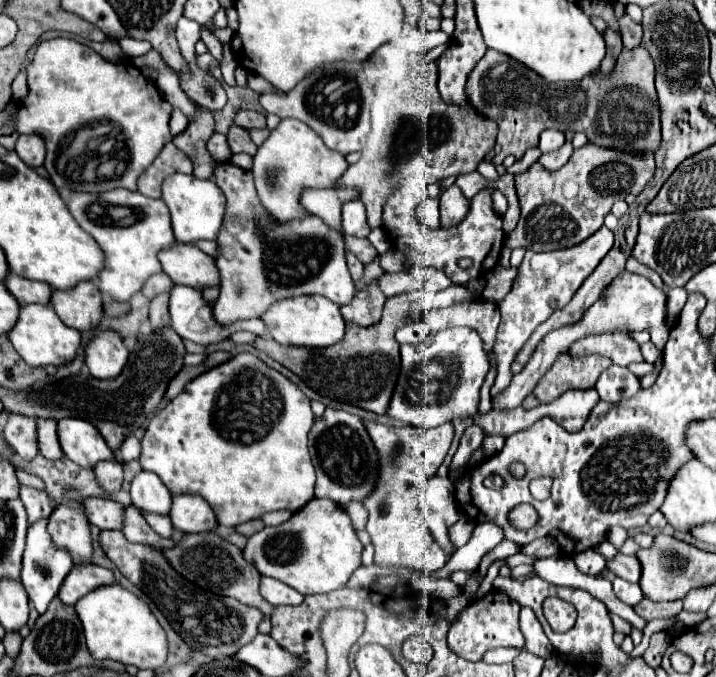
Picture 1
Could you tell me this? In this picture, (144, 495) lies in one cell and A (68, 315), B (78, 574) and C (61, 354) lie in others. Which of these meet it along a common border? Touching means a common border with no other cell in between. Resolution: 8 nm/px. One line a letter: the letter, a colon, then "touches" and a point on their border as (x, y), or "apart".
A: apart
B: apart
C: apart

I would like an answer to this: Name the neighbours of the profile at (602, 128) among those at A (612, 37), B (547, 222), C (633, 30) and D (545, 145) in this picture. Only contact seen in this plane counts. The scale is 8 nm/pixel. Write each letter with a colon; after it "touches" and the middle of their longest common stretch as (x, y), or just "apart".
A: touches (613, 65)
B: touches (619, 150)
C: touches (632, 49)
D: touches (547, 129)

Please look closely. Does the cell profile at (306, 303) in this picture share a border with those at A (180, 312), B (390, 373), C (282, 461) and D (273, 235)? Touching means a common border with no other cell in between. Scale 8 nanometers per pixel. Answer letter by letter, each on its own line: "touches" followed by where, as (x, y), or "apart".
A: touches (265, 326)
B: touches (309, 347)
C: apart
D: touches (303, 295)

